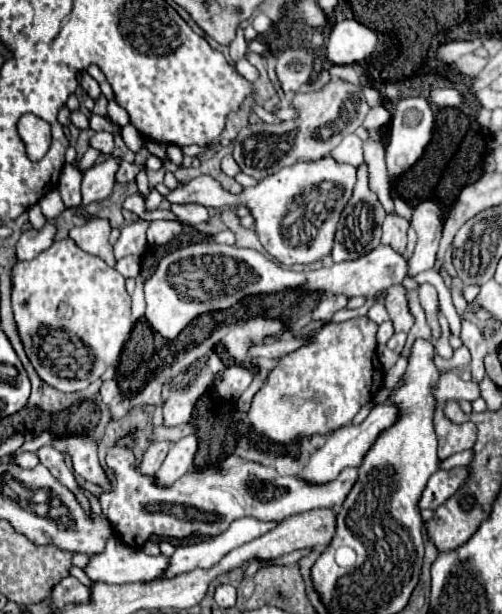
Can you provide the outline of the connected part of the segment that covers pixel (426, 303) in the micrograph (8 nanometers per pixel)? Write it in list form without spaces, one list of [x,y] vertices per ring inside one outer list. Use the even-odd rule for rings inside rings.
[[[424,283],[420,285],[418,289],[418,297],[420,297],[420,303],[422,303],[422,309],[426,313],[426,321],[432,329],[432,337],[438,339],[440,337],[440,325],[438,325],[438,319],[436,319],[436,307],[438,307],[438,293],[436,289],[430,285],[430,283]]]

